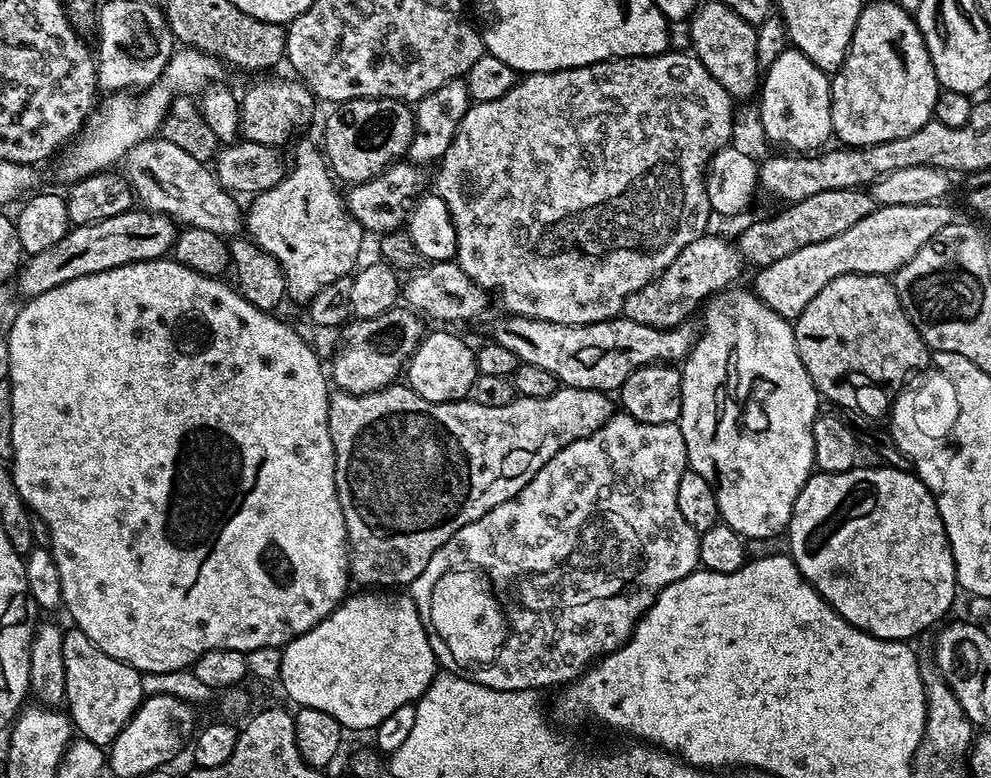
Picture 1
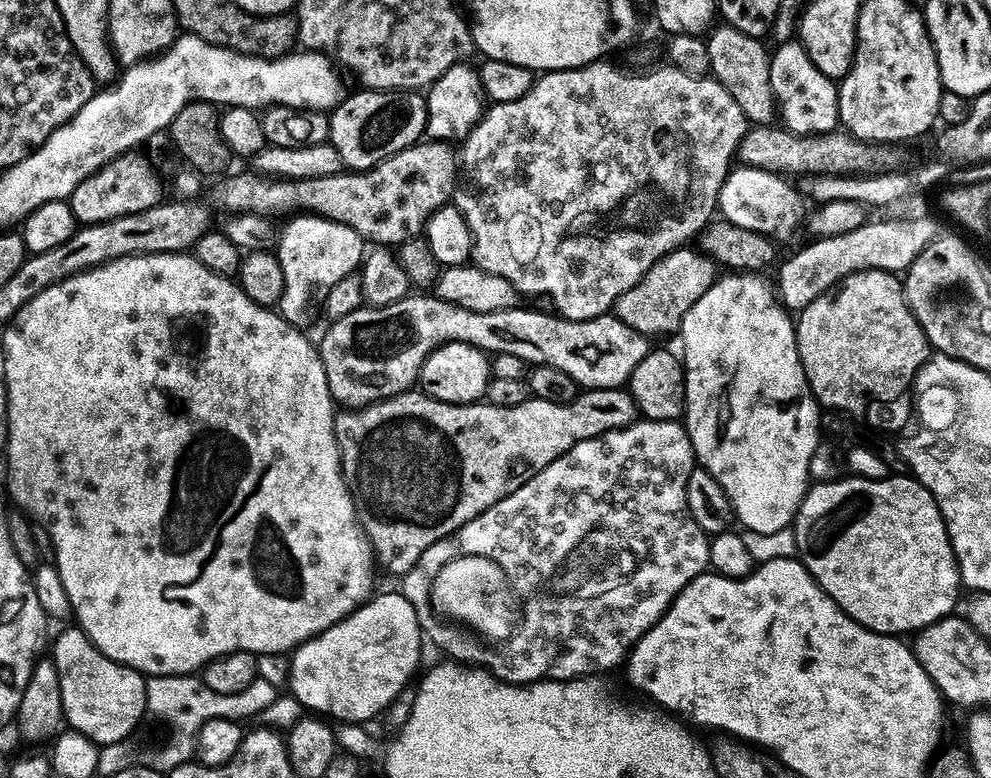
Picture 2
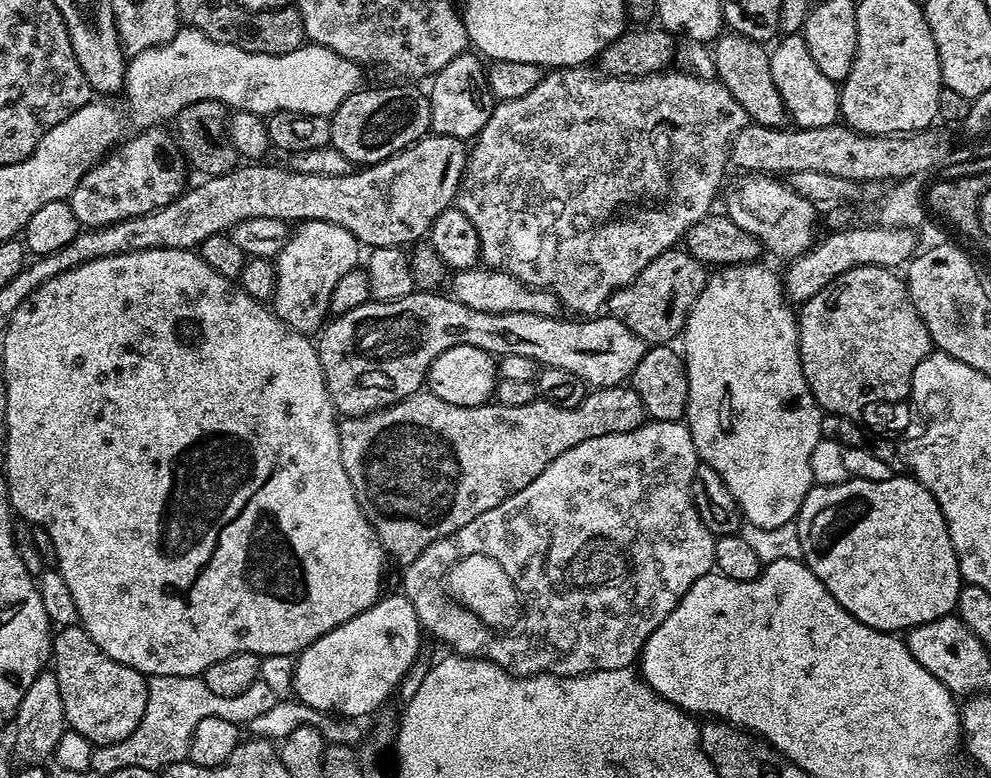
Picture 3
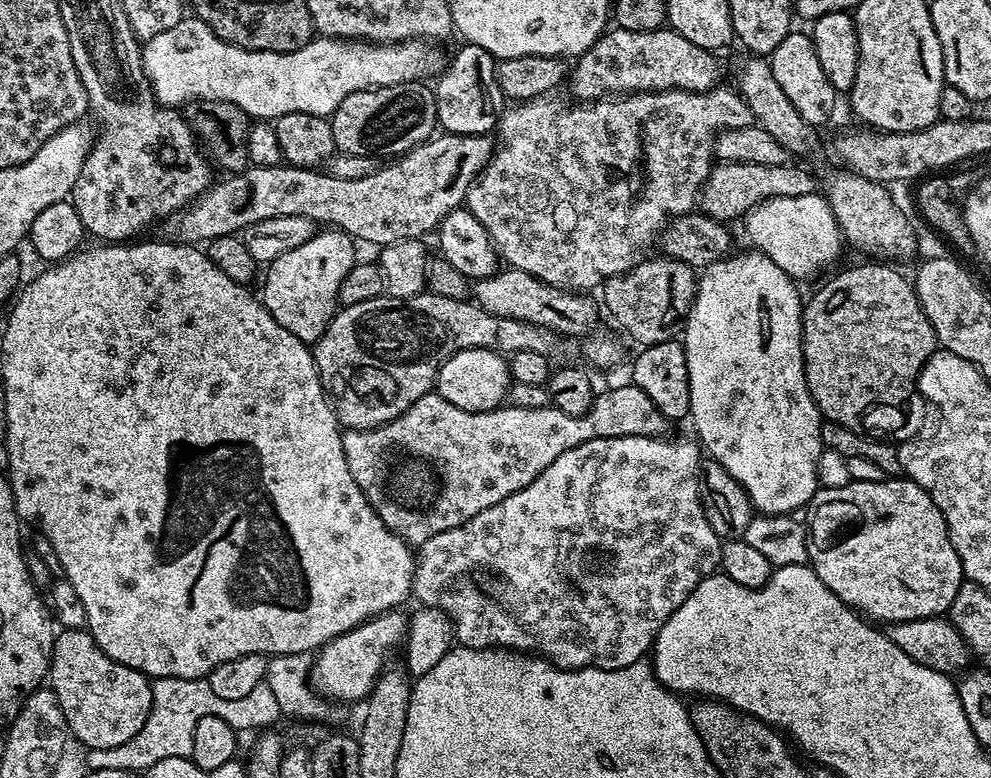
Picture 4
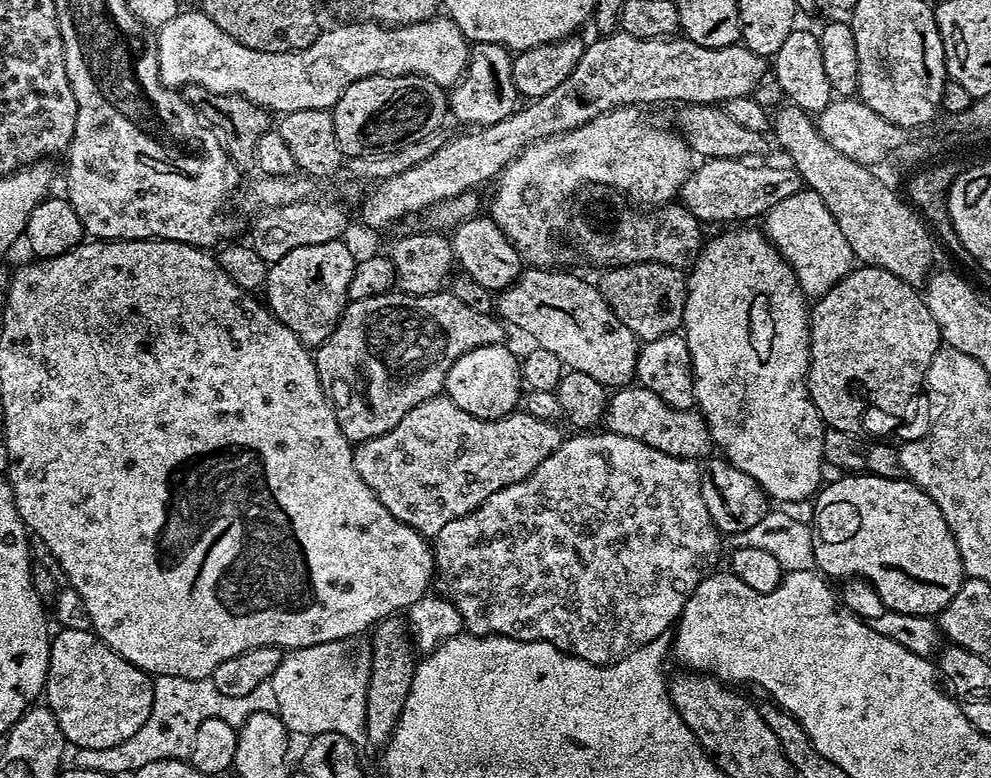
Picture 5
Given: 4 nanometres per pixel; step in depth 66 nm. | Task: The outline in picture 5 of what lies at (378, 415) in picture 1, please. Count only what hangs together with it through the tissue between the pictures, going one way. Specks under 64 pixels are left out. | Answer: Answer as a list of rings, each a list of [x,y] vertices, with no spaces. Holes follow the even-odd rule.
[[[625,386],[611,393],[606,428],[619,436],[634,438],[646,446],[654,446],[654,450],[662,450],[662,454],[670,454],[683,460],[699,461],[700,456],[707,457],[708,448],[713,447],[708,424],[699,411],[691,408],[674,410],[674,406],[666,406],[666,402],[658,398],[658,394],[650,394],[650,390],[639,386]],[[441,394],[414,406],[414,410],[386,434],[359,441],[352,457],[362,482],[374,490],[378,502],[382,502],[398,522],[410,526],[425,538],[434,538],[446,522],[470,514],[482,506],[490,494],[498,494],[498,490],[525,480],[547,456],[558,450],[562,442],[560,426],[550,420],[534,418],[523,410],[511,412],[501,420],[474,418],[474,414],[466,414],[466,410],[454,406],[448,395]]]

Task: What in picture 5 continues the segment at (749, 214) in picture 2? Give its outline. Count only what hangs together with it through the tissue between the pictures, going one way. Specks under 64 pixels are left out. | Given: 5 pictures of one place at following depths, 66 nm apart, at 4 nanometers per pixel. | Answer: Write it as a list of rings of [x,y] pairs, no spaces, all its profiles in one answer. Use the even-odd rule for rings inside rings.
[[[805,190],[794,194],[794,198],[778,202],[778,206],[771,208],[763,217],[762,228],[784,256],[784,261],[794,270],[805,297],[819,298],[826,295],[854,267],[850,242],[842,238],[838,222],[834,222],[830,210],[826,210],[822,198],[818,198],[816,192]]]

